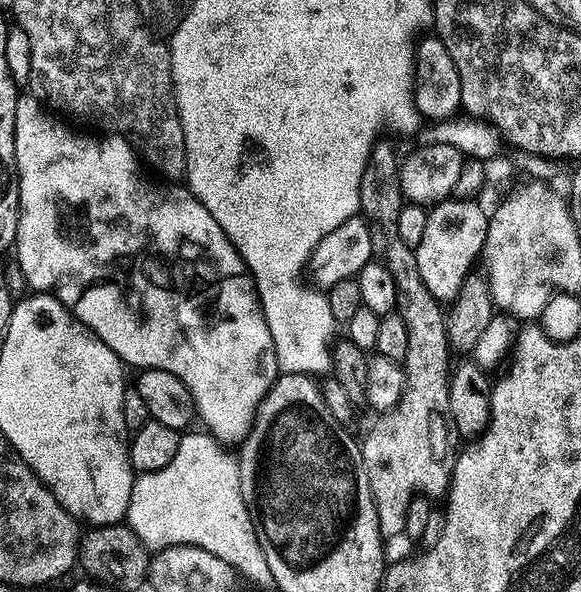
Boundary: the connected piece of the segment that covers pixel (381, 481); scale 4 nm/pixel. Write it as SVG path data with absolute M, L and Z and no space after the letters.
M379 142L370 151L370 157L364 166L364 174L360 174L360 212L370 228L373 259L379 260L388 270L388 274L392 274L392 282L396 282L396 302L398 303L396 315L404 318L404 327L408 330L408 354L402 364L402 375L406 378L406 385L400 394L400 402L390 411L381 413L377 417L378 421L375 422L374 429L360 440L364 470L368 474L368 486L372 490L378 525L383 534L405 533L408 506L417 496L442 498L447 495L456 459L456 448L450 445L452 425L448 390L452 371L452 363L450 364L452 351L449 338L446 336L447 313L432 294L432 290L424 286L424 278L420 278L420 266L416 266L414 249L405 244L396 231L396 221L400 218L400 210L404 203L398 178L399 167L400 156L394 153L393 146Z

